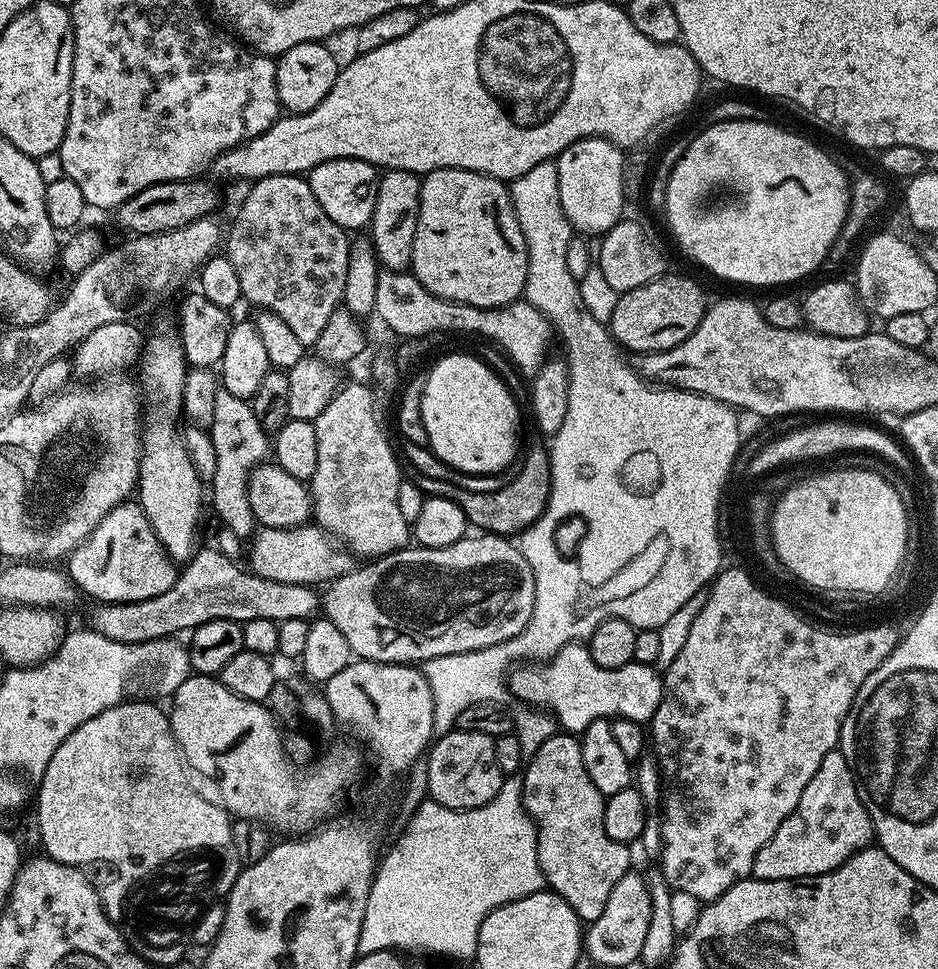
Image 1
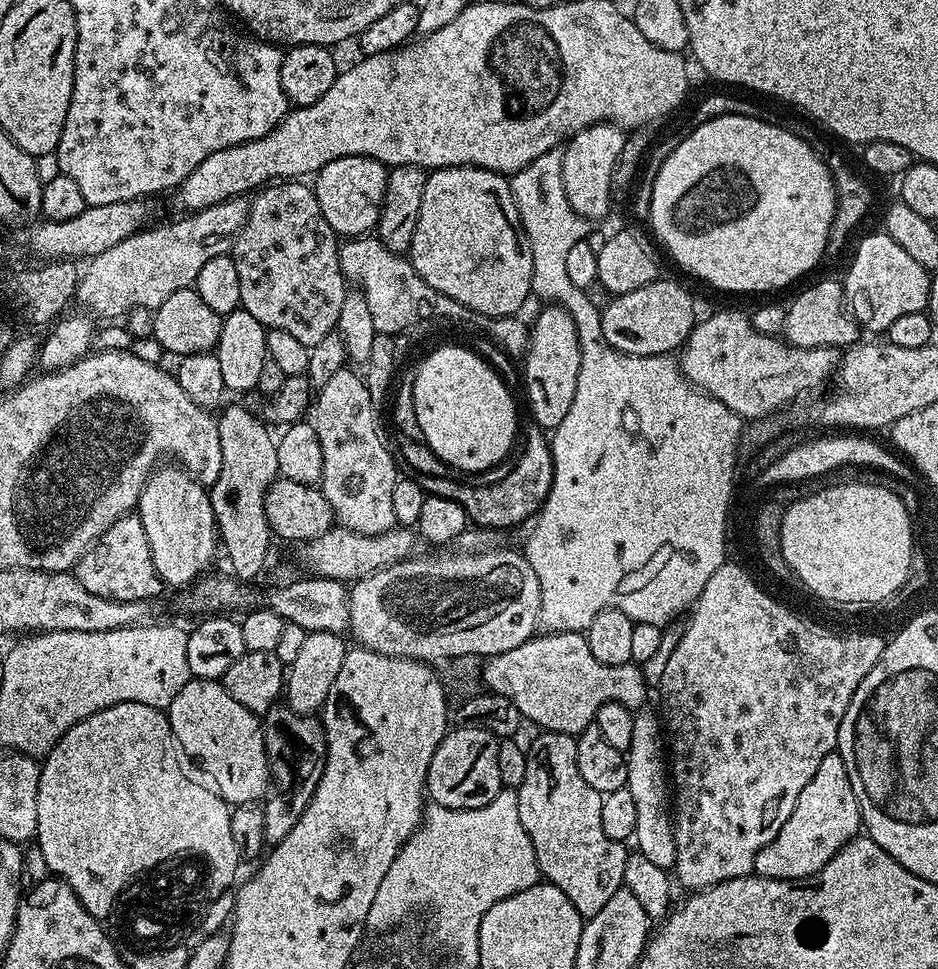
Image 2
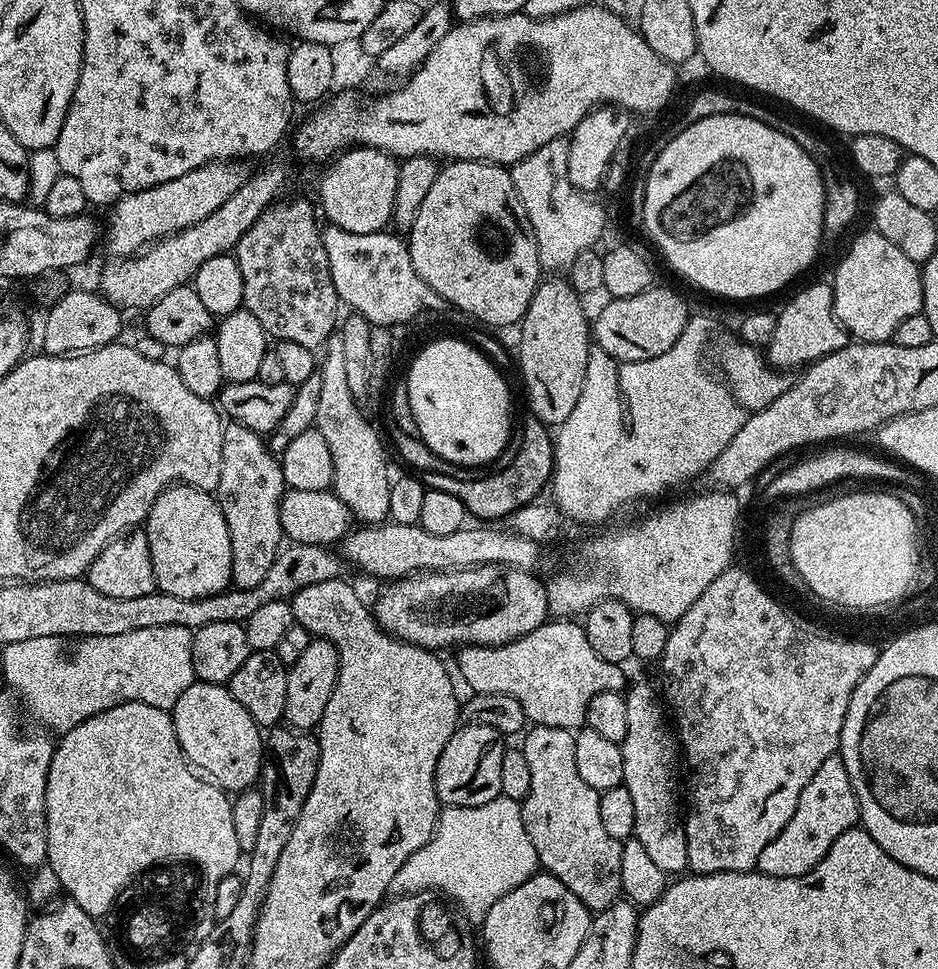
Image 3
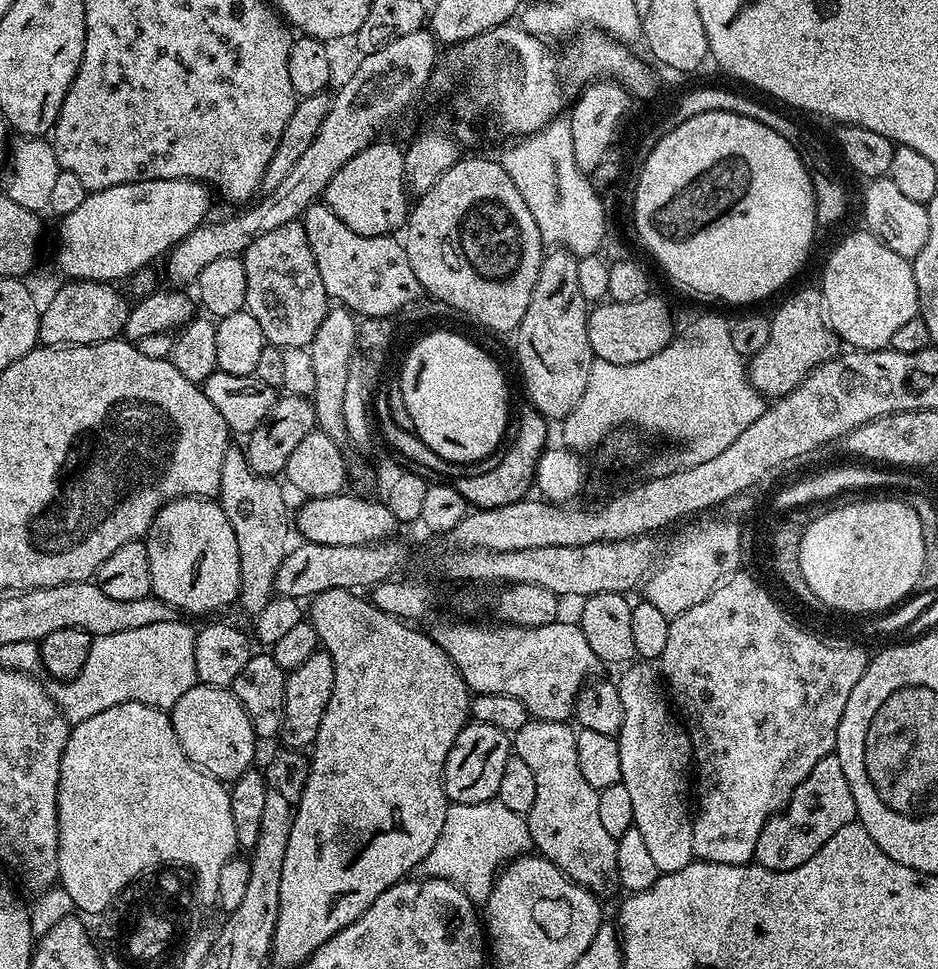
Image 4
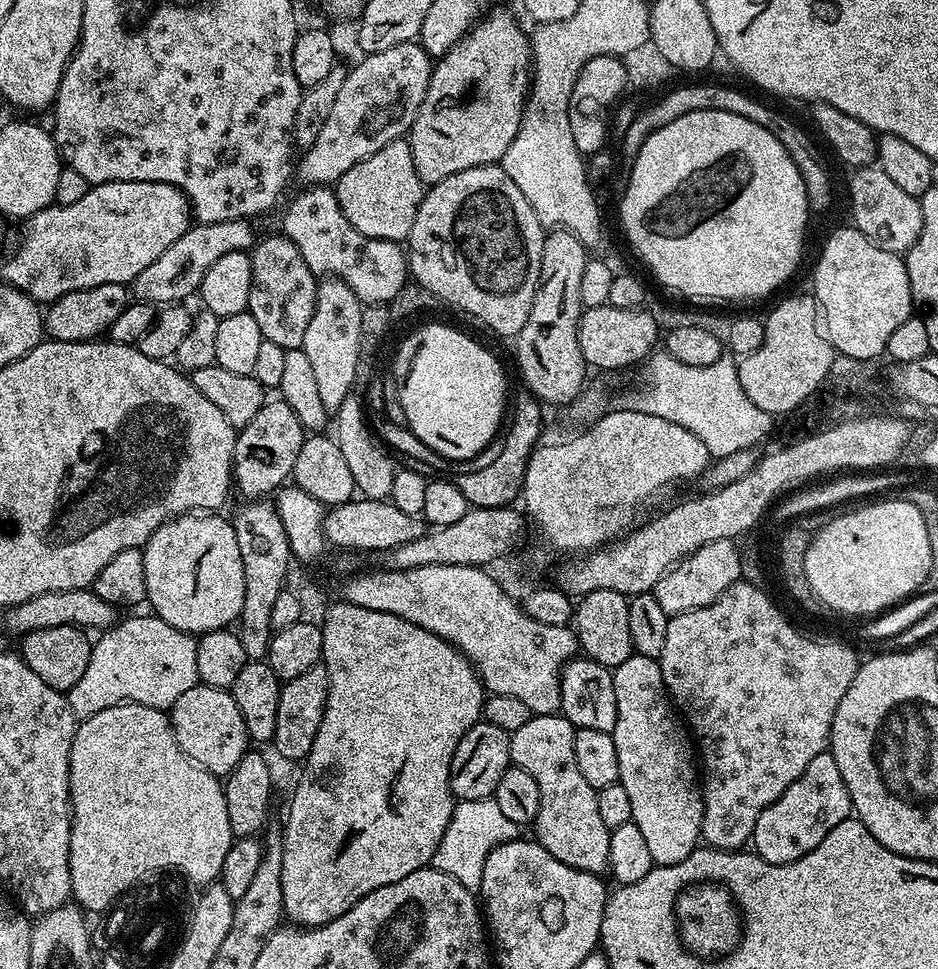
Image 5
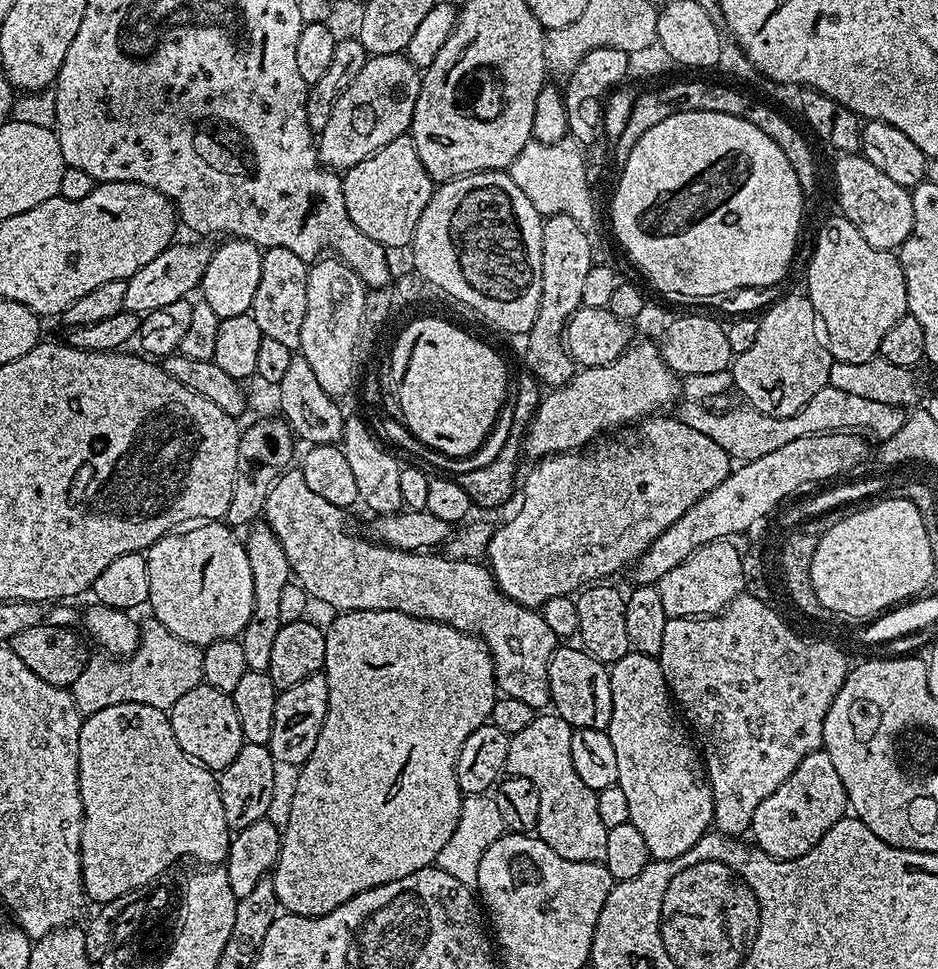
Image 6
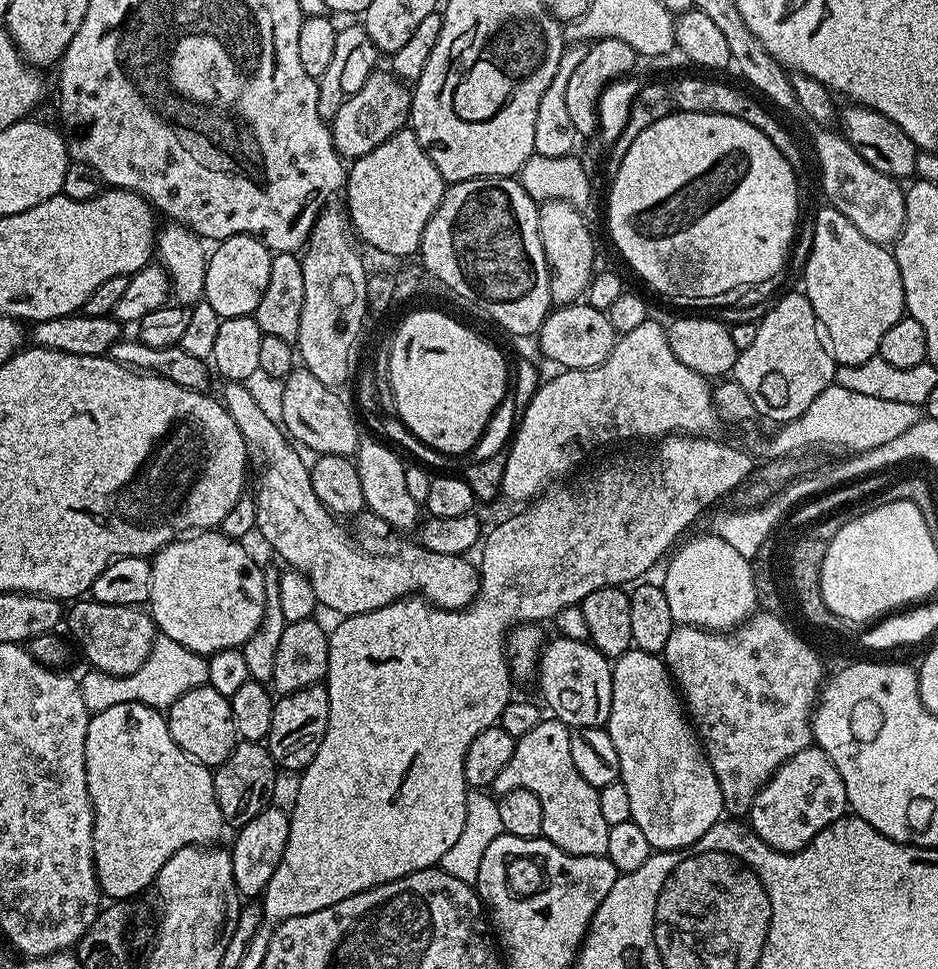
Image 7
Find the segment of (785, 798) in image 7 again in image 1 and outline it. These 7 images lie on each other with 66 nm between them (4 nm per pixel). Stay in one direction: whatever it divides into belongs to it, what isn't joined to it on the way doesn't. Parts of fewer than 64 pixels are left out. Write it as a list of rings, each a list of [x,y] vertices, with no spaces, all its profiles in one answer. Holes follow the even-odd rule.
[[[840,751],[826,754],[814,770],[814,778],[806,782],[798,806],[774,830],[774,838],[758,850],[754,858],[752,876],[757,880],[801,880],[807,876],[821,876],[832,872],[855,852],[873,843],[872,820],[860,801],[856,779]]]

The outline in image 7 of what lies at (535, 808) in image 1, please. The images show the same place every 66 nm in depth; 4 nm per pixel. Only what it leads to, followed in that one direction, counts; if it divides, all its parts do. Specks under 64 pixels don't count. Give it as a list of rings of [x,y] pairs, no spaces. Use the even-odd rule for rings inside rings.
[[[540,719],[538,726],[534,726],[534,730],[530,730],[530,734],[522,734],[517,739],[516,749],[510,762],[506,762],[502,774],[498,774],[498,778],[494,778],[490,788],[496,794],[519,788],[530,790],[536,795],[538,802],[542,802],[542,818],[544,819],[542,836],[545,840],[549,840],[554,846],[560,847],[562,851],[568,852],[570,855],[607,856],[610,825],[606,822],[606,818],[602,818],[602,810],[598,806],[598,789],[590,786],[590,782],[586,782],[586,778],[582,778],[582,774],[578,774],[578,766],[574,766],[574,754],[570,754],[572,734],[573,729],[560,720]]]

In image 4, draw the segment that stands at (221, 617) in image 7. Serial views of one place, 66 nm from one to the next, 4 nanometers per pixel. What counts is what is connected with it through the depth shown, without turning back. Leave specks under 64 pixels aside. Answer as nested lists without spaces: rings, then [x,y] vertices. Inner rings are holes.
[[[183,496],[164,504],[162,510],[158,510],[143,543],[150,562],[151,595],[169,604],[177,613],[202,616],[206,612],[216,612],[227,604],[237,603],[240,595],[238,538],[234,538],[234,526],[230,526],[230,518],[226,518],[222,506],[215,499]]]

